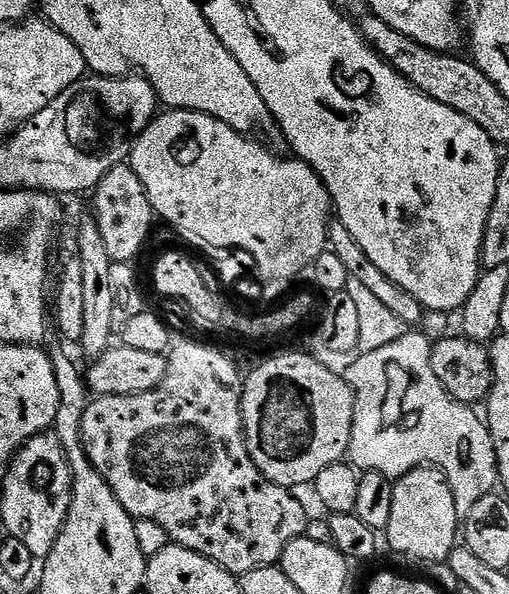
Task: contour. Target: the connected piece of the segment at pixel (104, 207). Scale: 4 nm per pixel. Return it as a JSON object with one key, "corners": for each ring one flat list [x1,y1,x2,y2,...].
{"corners":[[124,163,113,167,105,179,93,191,95,197,95,213,93,219,101,231,101,239,105,239,105,247,109,250,112,262,134,262,134,257,143,249,147,236,151,233,151,221,153,222,153,210,149,203,149,195,137,179,137,175]]}

